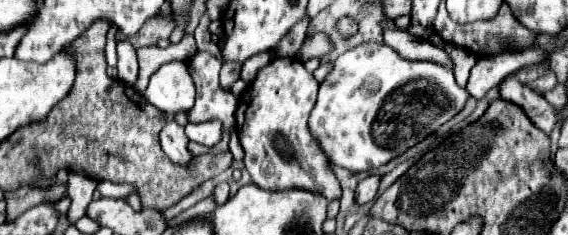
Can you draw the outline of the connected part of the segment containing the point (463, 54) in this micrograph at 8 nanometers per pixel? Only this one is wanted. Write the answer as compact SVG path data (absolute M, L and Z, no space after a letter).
M445 44L443 48L449 54L449 58L453 60L453 72L455 72L457 82L461 86L465 86L467 78L469 78L469 70L477 62L477 56L471 50L465 50L465 48L459 48L459 46L453 46L453 44Z

